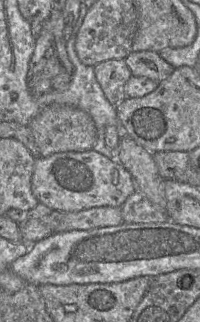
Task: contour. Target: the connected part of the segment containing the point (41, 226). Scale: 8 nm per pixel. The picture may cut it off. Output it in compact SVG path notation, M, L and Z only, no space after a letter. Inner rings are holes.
M39 203L27 212L25 219L18 223L23 242L35 243L55 233L64 212Z

